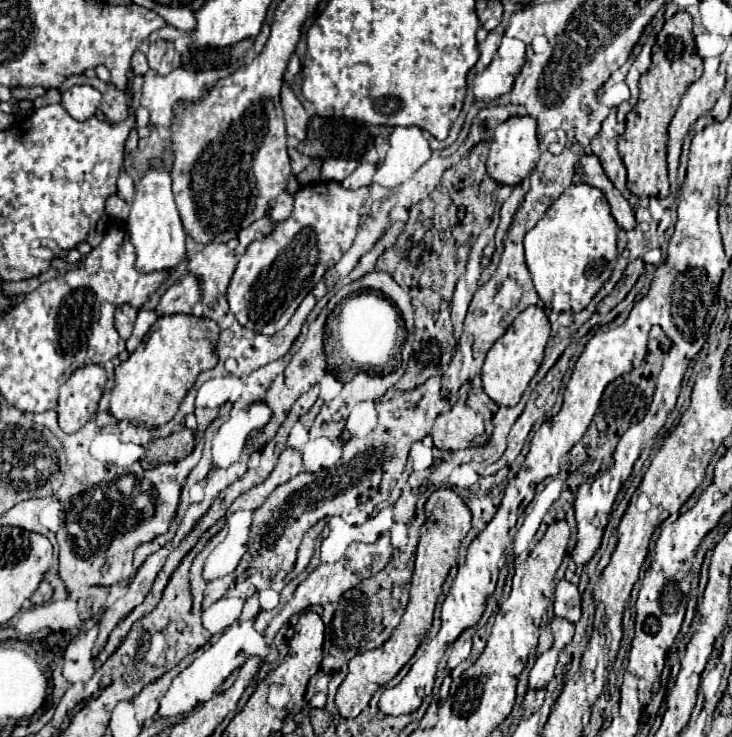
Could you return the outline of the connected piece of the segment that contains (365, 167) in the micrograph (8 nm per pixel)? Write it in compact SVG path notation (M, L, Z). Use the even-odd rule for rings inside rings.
M361 162L359 168L357 168L351 176L347 176L347 178L343 180L343 186L345 186L345 188L351 188L351 190L357 190L357 188L361 188L361 186L371 186L373 174L375 174L375 164Z

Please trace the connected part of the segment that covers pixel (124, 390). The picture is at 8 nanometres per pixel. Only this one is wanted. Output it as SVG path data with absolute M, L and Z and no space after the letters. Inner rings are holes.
M189 314L157 318L129 360L115 368L115 388L109 398L109 414L117 422L129 420L145 428L165 426L177 414L197 376L217 364L217 328L217 322L209 318L193 318ZM195 324L205 328L205 336L199 340L189 336L189 328Z

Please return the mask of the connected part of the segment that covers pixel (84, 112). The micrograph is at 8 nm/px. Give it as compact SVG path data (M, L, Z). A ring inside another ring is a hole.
M73 86L63 94L61 104L75 120L87 120L97 112L101 94L91 86Z

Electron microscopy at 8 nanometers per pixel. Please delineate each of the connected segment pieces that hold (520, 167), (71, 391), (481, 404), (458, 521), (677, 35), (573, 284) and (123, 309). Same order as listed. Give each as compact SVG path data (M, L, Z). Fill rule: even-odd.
M529 114L511 116L507 122L499 124L495 134L493 134L491 148L489 148L489 158L487 158L487 172L499 184L515 186L515 184L521 184L523 178L537 166L539 156L541 156L541 150L539 150L535 118L531 118Z
M91 364L77 370L63 386L59 396L59 428L67 434L77 432L83 424L95 418L97 404L105 390L105 370L103 366Z
M473 378L471 382L463 384L459 390L457 402L451 406L451 410L439 414L439 418L433 424L433 442L439 450L461 450L469 446L483 446L489 442L491 432L493 432L493 406L491 398L483 392L481 380Z
M449 488L435 490L427 498L425 510L427 510L429 518L437 522L437 526L427 526L427 522L425 522L421 528L419 546L417 546L417 554L415 554L415 570L413 570L413 580L411 580L409 604L401 616L399 626L393 632L393 636L383 646L363 652L363 654L357 654L349 662L349 674L343 680L343 684L339 686L337 696L335 696L335 704L343 718L357 718L367 708L375 690L379 686L387 684L391 678L395 678L397 672L415 654L419 644L425 640L425 636L431 628L431 622L433 622L433 610L435 610L437 598L441 594L443 582L445 582L451 566L455 566L455 562L457 562L461 540L471 530L471 512L469 512L467 504L463 502L463 498L459 494L455 494Z
M677 12L669 18L663 30L657 36L653 46L653 62L649 70L639 80L639 102L627 114L627 130L618 140L618 152L627 168L627 188L631 194L667 198L669 180L667 180L667 126L673 118L679 100L689 84L701 76L703 62L695 50L693 38L693 18L689 12Z
M589 184L569 186L545 212L545 216L525 236L525 262L531 272L535 290L551 312L581 312L611 276L611 264L617 260L617 222L611 216L609 204L599 188Z
M123 304L117 308L115 312L115 328L119 332L119 336L123 340L127 340L133 332L133 326L135 326L135 318L137 318L137 310L131 308L129 304Z

